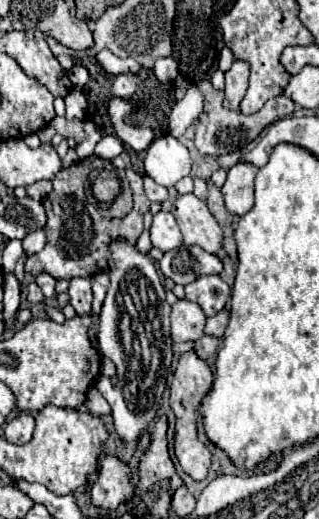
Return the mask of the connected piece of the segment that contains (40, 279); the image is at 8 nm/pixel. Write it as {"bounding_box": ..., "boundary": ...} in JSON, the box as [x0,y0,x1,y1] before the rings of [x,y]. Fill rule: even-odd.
{"bounding_box":[35,274,57,300],"boundary":[[[39,274],[37,278],[35,278],[35,282],[37,282],[37,286],[41,288],[41,292],[43,292],[43,296],[49,300],[49,298],[53,298],[55,296],[55,284],[57,284],[57,280],[55,278],[51,278],[49,274]]]}

